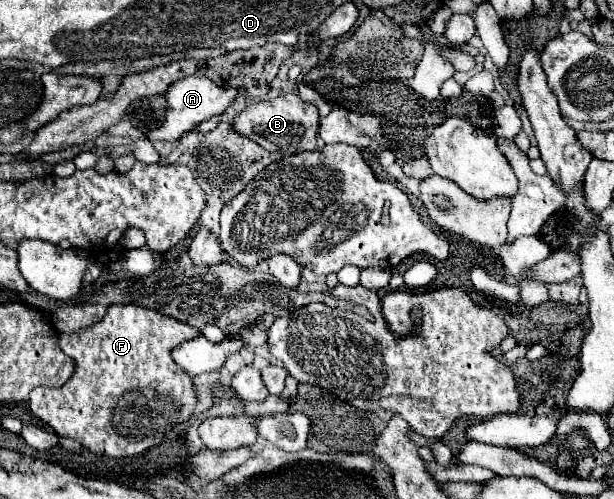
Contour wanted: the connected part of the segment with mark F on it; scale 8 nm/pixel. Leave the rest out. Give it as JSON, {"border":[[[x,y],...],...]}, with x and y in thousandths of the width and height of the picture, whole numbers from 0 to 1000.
{"border":[[[181,611],[158,651],[132,659],[132,667],[103,667],[99,699],[125,723],[122,752],[96,780],[59,776],[50,784],[50,828],[73,840],[99,876],[119,876],[132,884],[145,904],[174,916],[220,916],[236,908],[236,896],[249,896],[282,864],[295,844],[314,832],[321,812],[321,788],[314,756],[285,731],[279,703],[324,675],[324,663],[282,635],[236,619],[230,611]]]}

